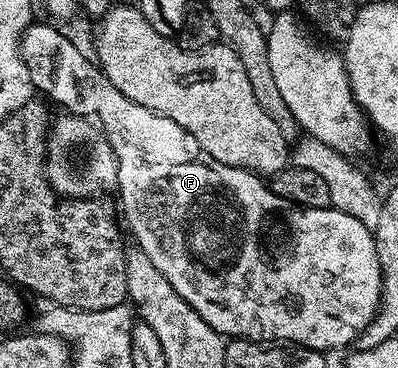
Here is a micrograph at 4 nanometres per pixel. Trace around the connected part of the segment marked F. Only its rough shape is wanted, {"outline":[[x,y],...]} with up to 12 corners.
{"outline":[[57,29],[22,33],[35,90],[93,115],[133,244],[218,333],[353,346],[378,313],[371,229],[287,208],[246,234],[203,155]]}

